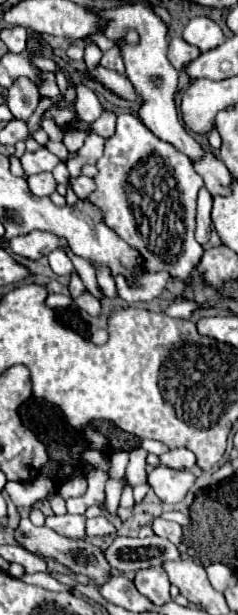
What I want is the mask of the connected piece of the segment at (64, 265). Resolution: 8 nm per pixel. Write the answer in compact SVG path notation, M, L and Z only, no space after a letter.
M59 249L49 255L49 265L51 265L53 273L57 273L57 275L71 275L71 273L75 273L75 267L73 267L71 259Z

